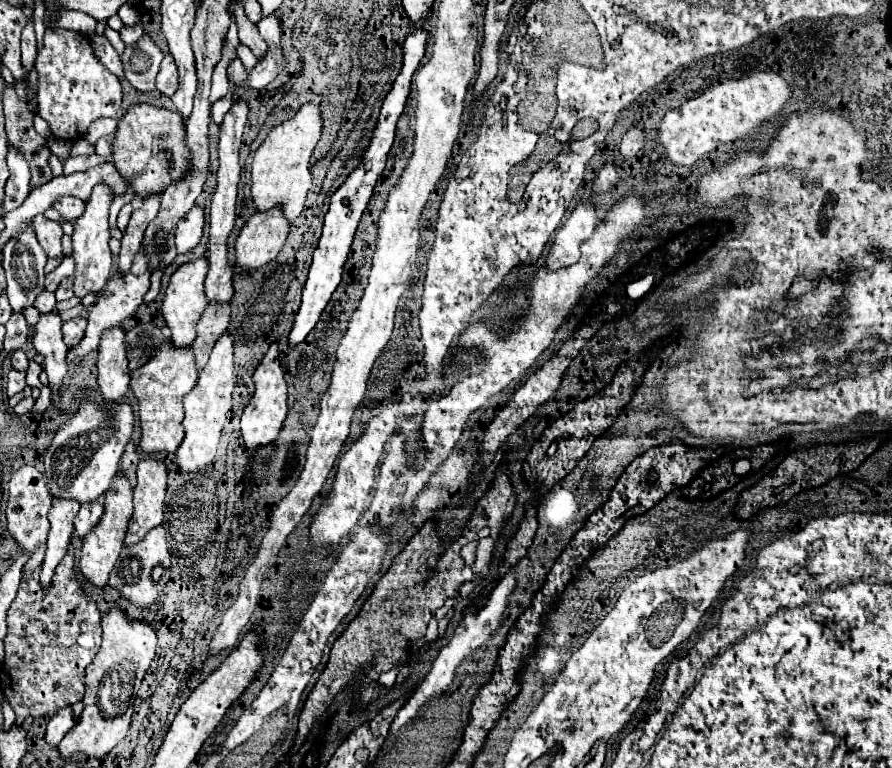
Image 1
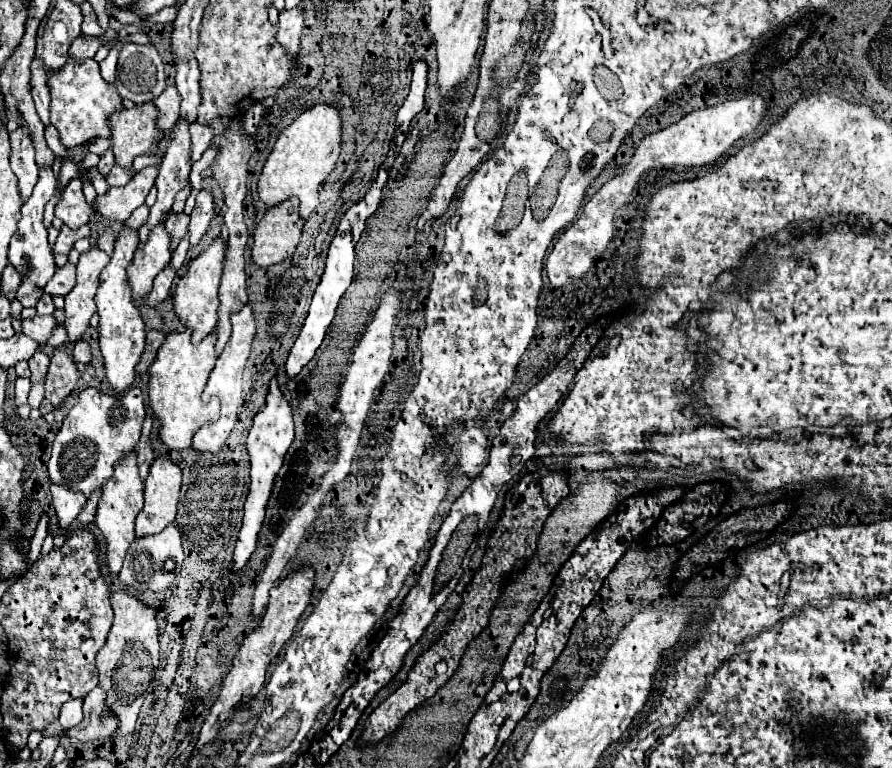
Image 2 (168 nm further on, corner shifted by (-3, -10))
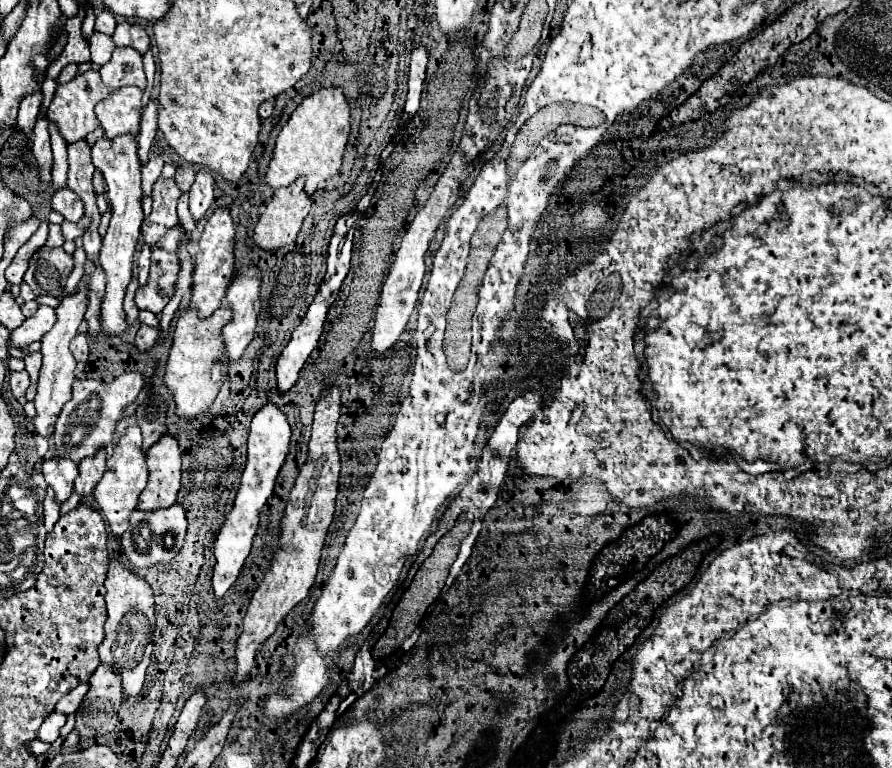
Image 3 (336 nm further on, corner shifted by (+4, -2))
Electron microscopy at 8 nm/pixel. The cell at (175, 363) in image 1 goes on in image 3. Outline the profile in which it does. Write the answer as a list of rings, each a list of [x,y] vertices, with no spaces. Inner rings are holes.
[[[228,307],[216,309],[208,319],[200,319],[194,309],[186,309],[176,323],[174,341],[168,351],[168,361],[164,371],[164,385],[174,395],[176,415],[182,419],[196,417],[198,413],[204,413],[206,409],[210,409],[218,393],[218,383],[210,381],[210,367],[214,361],[224,359],[220,329],[230,317],[232,317],[232,311]]]

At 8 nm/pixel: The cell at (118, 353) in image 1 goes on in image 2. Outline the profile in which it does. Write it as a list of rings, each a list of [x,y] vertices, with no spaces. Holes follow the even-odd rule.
[[[123,227],[119,237],[115,239],[111,261],[101,273],[99,293],[95,295],[97,315],[99,315],[99,343],[101,343],[101,353],[105,357],[105,373],[115,393],[123,393],[133,385],[135,365],[139,363],[141,353],[145,349],[145,325],[139,309],[133,303],[131,287],[127,281],[127,267],[133,261],[137,243],[139,243],[139,231]]]

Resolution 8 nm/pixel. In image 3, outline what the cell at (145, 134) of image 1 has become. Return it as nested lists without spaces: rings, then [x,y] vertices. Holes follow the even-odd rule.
[[[122,87],[96,105],[96,117],[108,139],[118,135],[138,135],[140,131],[142,89]]]

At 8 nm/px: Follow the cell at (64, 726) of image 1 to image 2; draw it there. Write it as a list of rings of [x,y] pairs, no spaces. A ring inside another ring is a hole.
[[[73,699],[73,701],[67,701],[63,707],[61,707],[61,715],[59,715],[59,721],[61,725],[67,729],[67,727],[75,727],[83,721],[83,711],[81,711],[81,705],[83,705],[83,699]]]

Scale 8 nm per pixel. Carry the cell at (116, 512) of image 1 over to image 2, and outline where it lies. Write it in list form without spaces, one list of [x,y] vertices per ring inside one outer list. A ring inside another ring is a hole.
[[[129,451],[123,459],[119,459],[119,463],[115,463],[113,477],[103,485],[103,493],[101,493],[101,499],[97,505],[97,515],[95,515],[95,525],[99,527],[99,531],[107,543],[107,567],[113,575],[117,575],[121,571],[125,553],[135,539],[133,525],[135,525],[137,513],[143,509],[143,489],[145,489],[145,485],[139,477],[137,455],[135,455],[135,451]]]

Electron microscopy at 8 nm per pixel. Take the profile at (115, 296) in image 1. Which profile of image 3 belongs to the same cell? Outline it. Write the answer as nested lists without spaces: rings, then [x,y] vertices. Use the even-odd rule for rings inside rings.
[[[158,179],[152,189],[152,213],[142,221],[142,237],[144,245],[154,247],[168,229],[178,223],[176,203],[180,197],[180,189],[174,179]]]

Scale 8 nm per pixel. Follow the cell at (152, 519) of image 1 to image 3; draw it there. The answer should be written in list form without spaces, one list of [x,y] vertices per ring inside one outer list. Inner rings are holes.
[[[162,435],[146,453],[148,463],[148,485],[140,493],[140,511],[156,511],[176,503],[180,489],[180,449],[172,435]]]

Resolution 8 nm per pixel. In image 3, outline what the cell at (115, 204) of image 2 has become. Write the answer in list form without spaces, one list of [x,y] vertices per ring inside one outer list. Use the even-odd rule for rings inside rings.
[[[154,153],[150,155],[148,163],[142,165],[142,191],[144,191],[144,195],[152,193],[152,185],[156,183],[156,179],[162,173],[162,165],[164,165],[164,159]]]

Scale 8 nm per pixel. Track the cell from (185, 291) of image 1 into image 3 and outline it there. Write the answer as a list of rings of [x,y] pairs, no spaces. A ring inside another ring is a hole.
[[[216,209],[204,227],[204,233],[198,243],[198,251],[194,255],[190,301],[202,319],[210,317],[220,307],[220,301],[226,295],[226,289],[230,285],[232,271],[234,271],[234,239],[236,239],[234,223],[232,223],[228,209]]]

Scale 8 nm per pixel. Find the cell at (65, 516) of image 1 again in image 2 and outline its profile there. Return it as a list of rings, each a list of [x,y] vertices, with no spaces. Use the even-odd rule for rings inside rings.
[[[51,485],[51,495],[53,495],[53,507],[59,519],[61,529],[67,529],[75,517],[81,513],[87,497],[81,491],[73,491],[71,487],[65,485]]]

